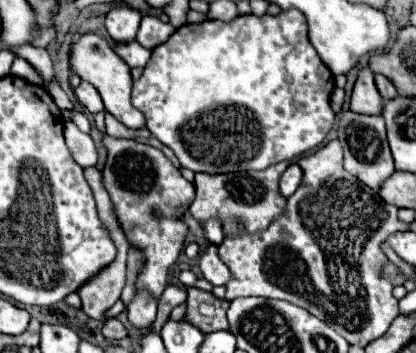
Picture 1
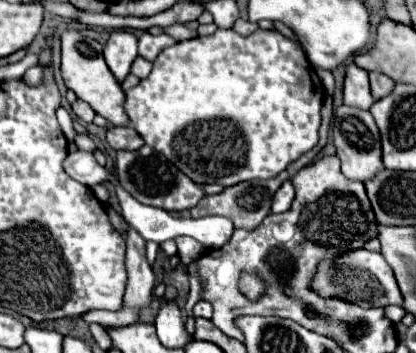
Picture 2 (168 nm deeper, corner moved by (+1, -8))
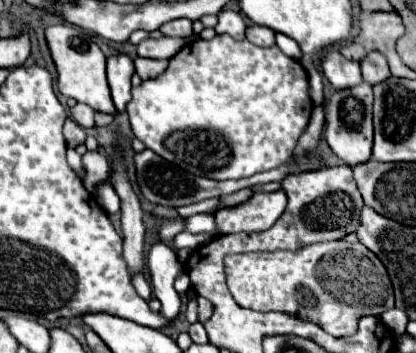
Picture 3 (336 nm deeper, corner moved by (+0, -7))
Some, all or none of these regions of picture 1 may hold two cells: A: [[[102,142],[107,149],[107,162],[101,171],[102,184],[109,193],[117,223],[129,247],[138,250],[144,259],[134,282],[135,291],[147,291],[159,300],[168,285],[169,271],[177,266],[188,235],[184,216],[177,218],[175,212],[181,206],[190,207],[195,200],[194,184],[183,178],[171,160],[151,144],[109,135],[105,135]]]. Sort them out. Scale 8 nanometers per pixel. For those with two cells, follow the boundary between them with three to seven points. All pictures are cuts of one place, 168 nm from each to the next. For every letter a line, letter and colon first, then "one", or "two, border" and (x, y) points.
A: one

